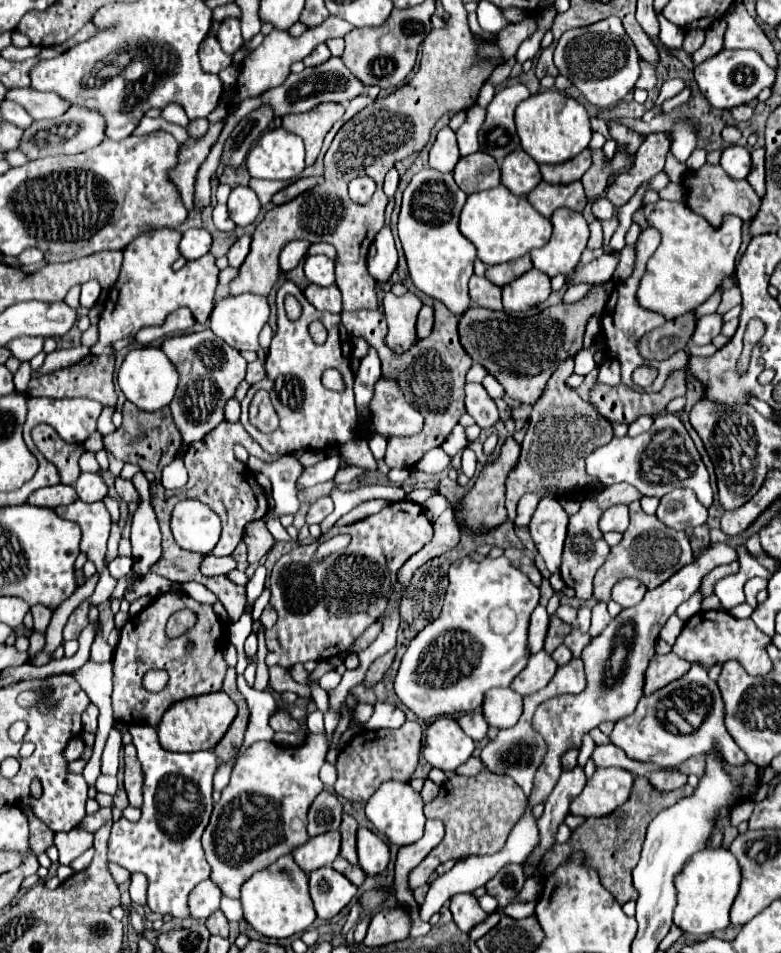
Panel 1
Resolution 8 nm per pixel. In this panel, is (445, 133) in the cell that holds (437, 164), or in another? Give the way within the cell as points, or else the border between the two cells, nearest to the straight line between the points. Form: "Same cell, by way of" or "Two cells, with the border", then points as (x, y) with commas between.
Same cell, by way of (445, 149)

